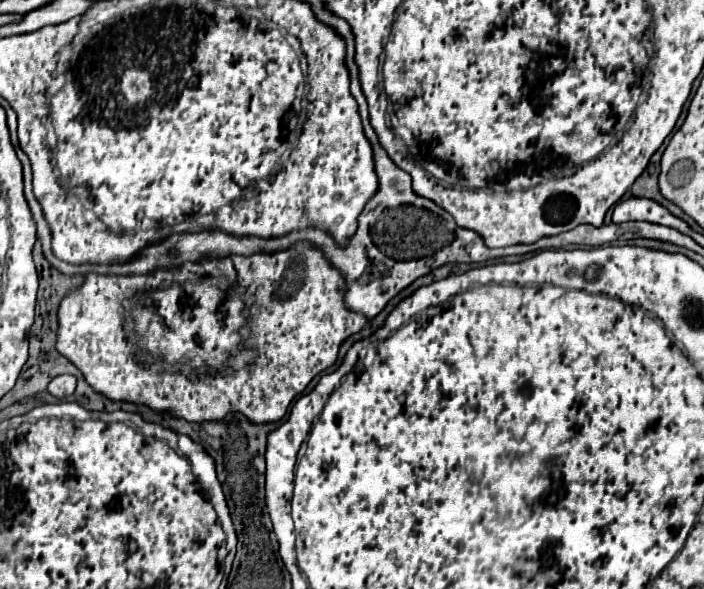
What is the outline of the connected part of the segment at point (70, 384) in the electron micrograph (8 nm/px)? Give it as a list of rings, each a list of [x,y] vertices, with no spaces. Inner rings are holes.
[[[62,374],[62,376],[56,376],[50,386],[48,386],[48,392],[56,398],[64,398],[64,396],[70,396],[72,392],[76,390],[76,376],[72,374]]]

